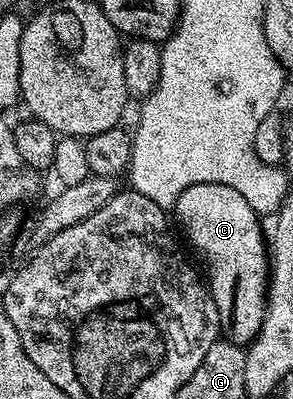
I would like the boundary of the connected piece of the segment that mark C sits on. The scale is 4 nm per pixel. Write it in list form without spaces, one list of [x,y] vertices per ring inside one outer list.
[[[200,183],[179,193],[175,214],[185,226],[190,245],[205,262],[207,286],[221,318],[220,330],[224,338],[238,345],[252,343],[265,320],[271,278],[267,235],[261,232],[262,220],[257,211],[251,209],[251,205],[247,205],[247,197],[231,189],[231,185]]]

